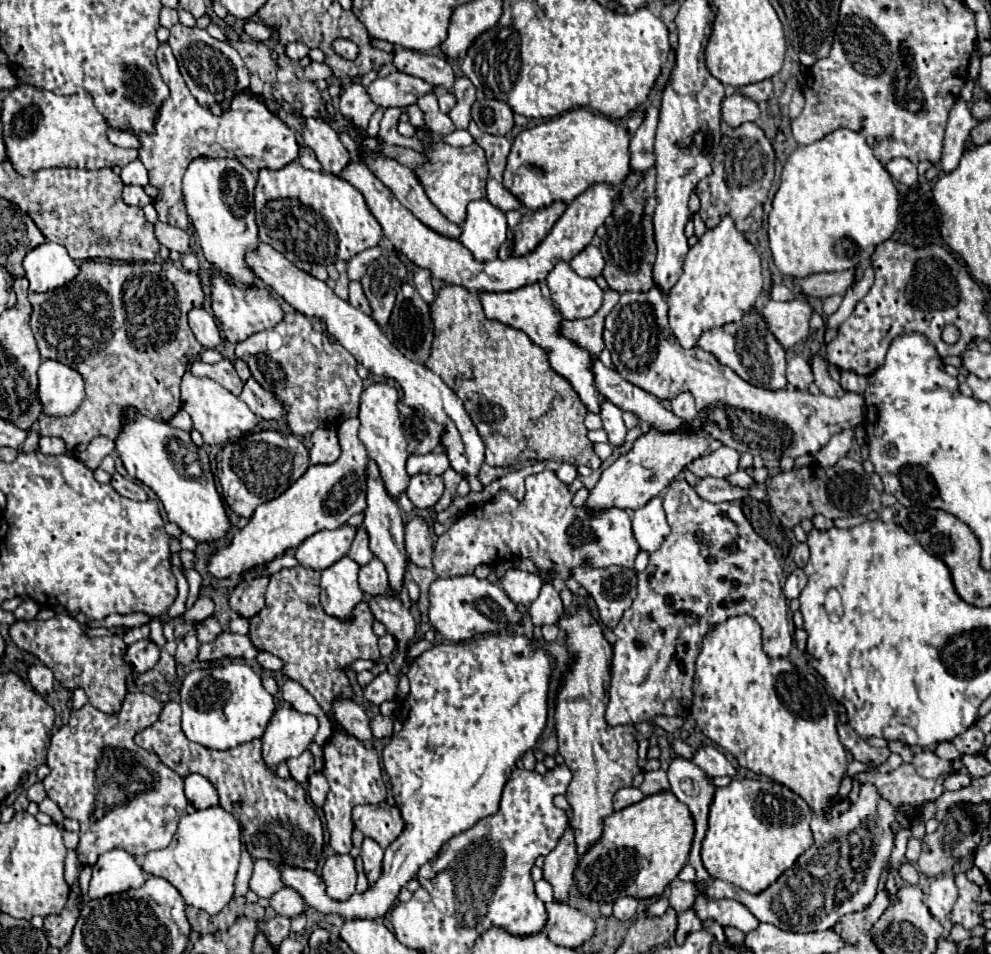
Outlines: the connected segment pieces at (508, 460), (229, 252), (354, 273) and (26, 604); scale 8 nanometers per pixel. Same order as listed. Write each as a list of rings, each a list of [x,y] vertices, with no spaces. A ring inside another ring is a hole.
[[[444,286],[430,306],[430,314],[434,322],[434,344],[426,366],[462,398],[466,412],[472,416],[486,444],[486,464],[506,468],[528,460],[556,460],[574,466],[584,464],[592,470],[600,468],[602,460],[594,454],[594,444],[588,440],[588,430],[584,426],[588,408],[584,408],[572,384],[548,364],[548,352],[544,352],[544,348],[532,344],[524,332],[488,320],[476,294],[470,294],[462,286]]]
[[[198,156],[184,174],[184,202],[188,216],[198,232],[206,260],[234,282],[254,284],[254,274],[244,262],[244,254],[258,246],[258,228],[254,222],[254,186],[256,174],[244,168],[236,158]]]
[[[374,246],[374,248],[368,248],[360,254],[356,254],[350,262],[348,262],[348,280],[360,280],[366,272],[366,266],[376,260],[380,254],[392,254],[390,250],[382,248],[382,246]]]
[[[24,600],[16,610],[14,610],[14,616],[16,620],[34,620],[36,614],[38,614],[40,606],[34,602],[34,600]]]

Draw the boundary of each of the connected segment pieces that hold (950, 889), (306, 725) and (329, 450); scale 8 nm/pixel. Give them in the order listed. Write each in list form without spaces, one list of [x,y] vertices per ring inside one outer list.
[[[938,876],[930,882],[926,906],[934,918],[944,920],[950,914],[956,898],[958,898],[958,888],[954,884],[954,878],[952,876]]]
[[[292,706],[278,708],[262,736],[262,756],[268,768],[276,770],[280,762],[300,756],[318,732],[318,720],[310,714],[300,714]]]
[[[318,428],[310,438],[310,462],[330,464],[340,456],[340,444],[332,430]]]

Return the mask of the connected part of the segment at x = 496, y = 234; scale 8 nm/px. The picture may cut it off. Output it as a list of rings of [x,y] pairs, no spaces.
[[[486,198],[468,204],[468,216],[462,224],[458,242],[468,248],[474,260],[488,262],[498,258],[498,248],[506,240],[506,216]]]

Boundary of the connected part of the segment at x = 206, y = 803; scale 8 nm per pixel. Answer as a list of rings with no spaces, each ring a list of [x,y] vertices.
[[[188,774],[184,778],[184,792],[188,802],[196,808],[196,810],[206,810],[210,806],[218,806],[218,796],[216,796],[216,788],[212,786],[212,782],[200,774]]]

